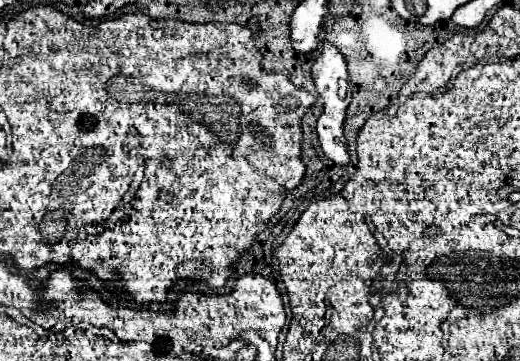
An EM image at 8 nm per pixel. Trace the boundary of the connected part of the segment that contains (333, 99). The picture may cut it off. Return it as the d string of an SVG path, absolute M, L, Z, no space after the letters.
M322 42L320 44L320 56L312 64L312 80L316 84L318 94L324 100L324 110L322 110L322 114L320 114L318 122L316 122L316 132L318 132L318 140L320 140L322 152L334 164L346 166L348 164L348 144L346 144L346 138L342 134L342 126L344 126L346 108L348 108L348 99L345 99L345 97L348 92L349 74L344 56L330 42Z

